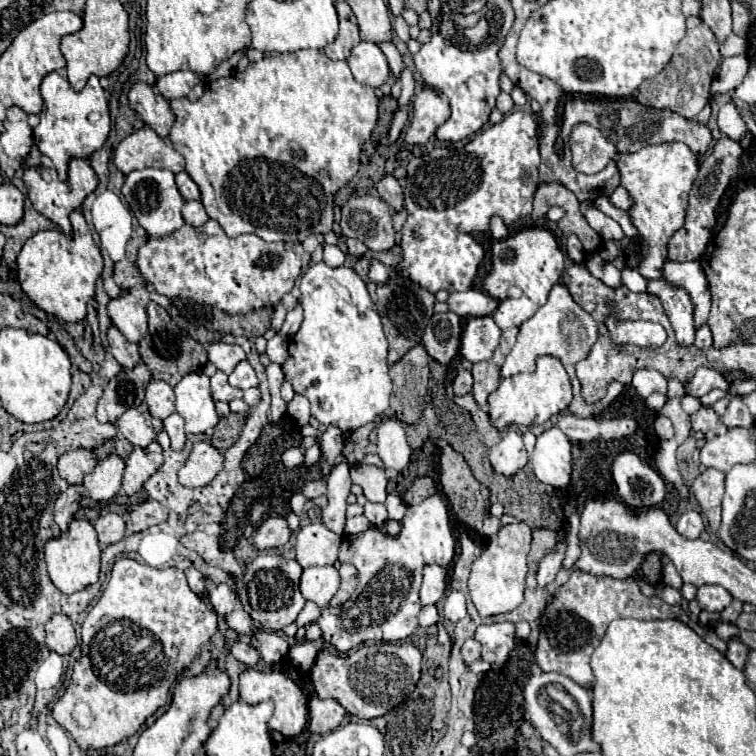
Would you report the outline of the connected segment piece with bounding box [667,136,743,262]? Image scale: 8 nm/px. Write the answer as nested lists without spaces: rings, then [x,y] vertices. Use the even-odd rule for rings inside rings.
[[[723,136],[715,148],[711,150],[711,154],[701,162],[699,168],[699,176],[689,192],[689,208],[687,208],[687,218],[685,218],[685,226],[671,238],[669,242],[669,260],[671,262],[685,262],[685,260],[699,260],[701,254],[705,252],[705,246],[711,238],[711,230],[715,226],[715,208],[719,206],[719,200],[725,192],[725,188],[731,182],[731,176],[737,174],[739,170],[739,158],[741,158],[743,148],[739,146],[739,142]]]

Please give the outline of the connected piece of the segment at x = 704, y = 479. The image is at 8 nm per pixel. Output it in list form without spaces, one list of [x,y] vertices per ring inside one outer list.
[[[707,468],[695,480],[695,500],[705,514],[709,528],[717,534],[721,524],[721,500],[725,492],[725,474],[715,468]]]

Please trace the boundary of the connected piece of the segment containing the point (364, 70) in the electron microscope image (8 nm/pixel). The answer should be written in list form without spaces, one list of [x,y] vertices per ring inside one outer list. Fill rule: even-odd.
[[[361,40],[347,58],[349,68],[357,82],[367,84],[371,88],[379,88],[389,78],[389,64],[385,54],[379,50],[375,42]]]

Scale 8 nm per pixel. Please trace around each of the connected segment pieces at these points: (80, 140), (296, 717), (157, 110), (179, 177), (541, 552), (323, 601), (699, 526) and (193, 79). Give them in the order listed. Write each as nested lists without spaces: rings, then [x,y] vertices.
[[[49,72],[41,82],[41,96],[43,96],[43,112],[39,124],[33,128],[33,138],[41,154],[49,156],[59,178],[67,178],[67,164],[69,158],[89,158],[95,150],[103,146],[107,140],[111,118],[107,108],[105,90],[99,84],[97,76],[91,76],[81,92],[75,92],[69,86],[69,80],[59,72]]]
[[[247,668],[239,676],[239,694],[241,700],[247,704],[259,704],[261,700],[273,700],[275,702],[275,712],[269,720],[269,728],[281,732],[283,736],[297,736],[305,730],[307,720],[309,720],[309,704],[301,688],[285,674],[281,672],[259,672],[253,668]]]
[[[135,82],[129,90],[129,106],[149,128],[153,128],[161,138],[167,138],[175,116],[169,108],[169,102],[155,88],[145,82]]]
[[[187,172],[175,174],[175,180],[177,180],[177,188],[185,200],[199,200],[199,188]]]
[[[541,528],[541,530],[533,530],[533,542],[531,542],[531,552],[529,552],[529,558],[527,558],[527,562],[529,562],[529,576],[531,576],[531,586],[535,584],[535,570],[537,570],[537,564],[539,564],[539,560],[555,546],[555,542],[557,542],[557,532],[553,532],[553,530],[545,530],[545,528]]]
[[[335,566],[303,568],[299,588],[305,600],[315,602],[317,606],[329,606],[329,600],[339,588],[339,572]]]
[[[687,510],[681,514],[679,522],[677,522],[677,530],[685,536],[685,538],[699,538],[699,534],[703,532],[705,522],[703,516],[695,510]]]
[[[171,72],[171,74],[165,74],[165,76],[159,76],[155,86],[157,90],[167,98],[183,98],[191,92],[191,88],[195,84],[199,84],[203,78],[199,74],[193,74],[193,72]]]

